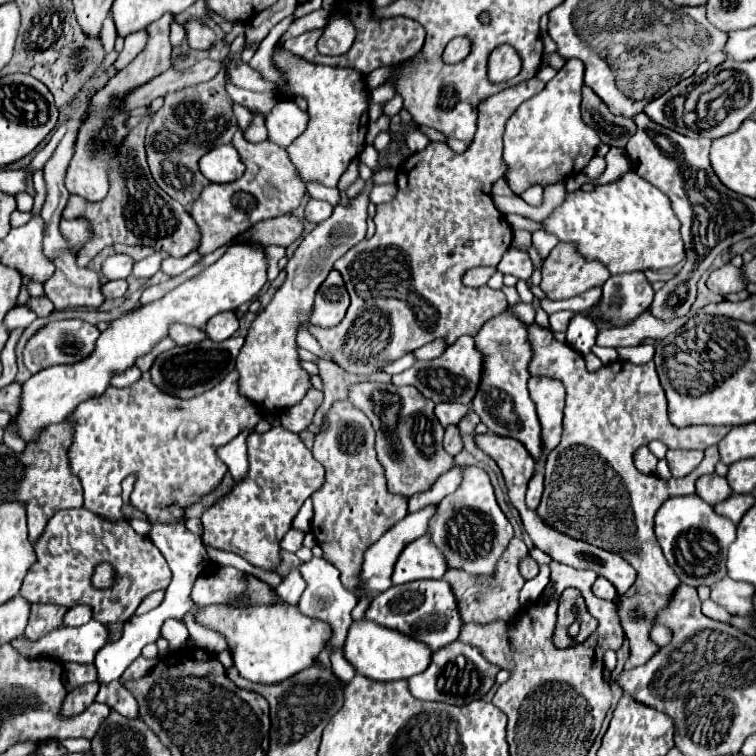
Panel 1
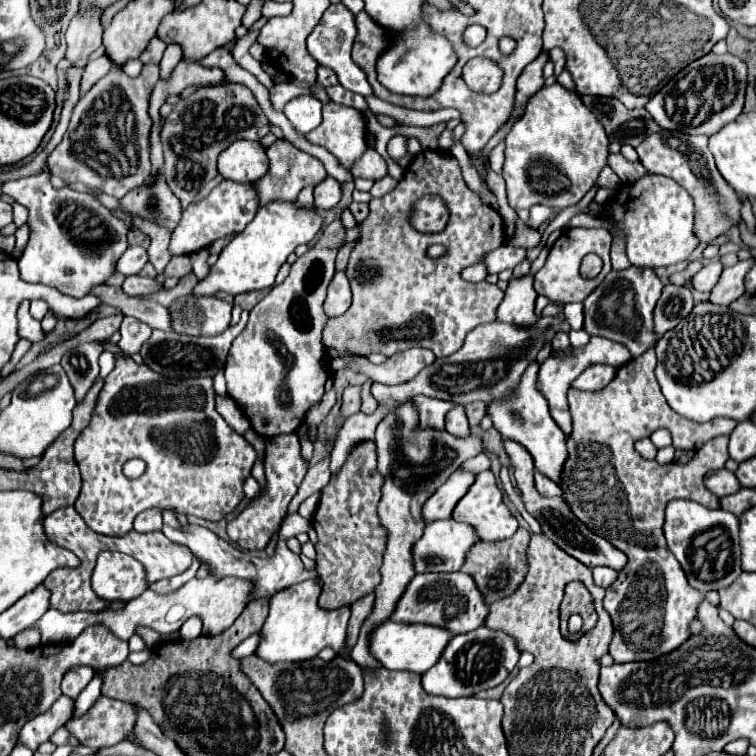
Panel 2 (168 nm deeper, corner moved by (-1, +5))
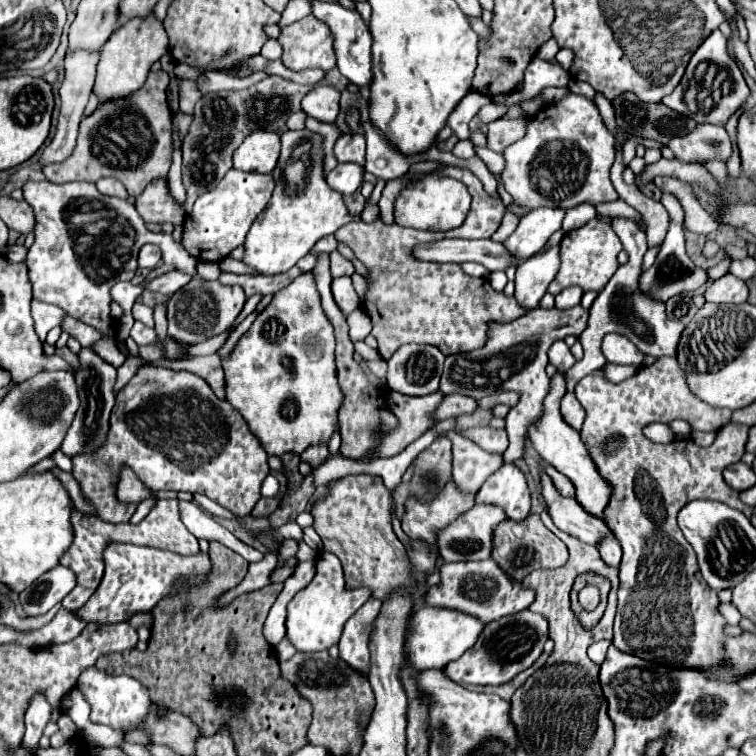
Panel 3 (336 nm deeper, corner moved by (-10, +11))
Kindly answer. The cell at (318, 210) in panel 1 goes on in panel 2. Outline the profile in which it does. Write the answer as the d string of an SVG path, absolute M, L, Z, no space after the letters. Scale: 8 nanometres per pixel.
M325 177L315 187L315 207L317 209L333 209L341 201L341 183L333 177Z

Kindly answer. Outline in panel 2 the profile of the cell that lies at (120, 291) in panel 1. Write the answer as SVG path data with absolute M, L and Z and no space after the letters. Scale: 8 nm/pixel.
M131 275L123 281L123 291L127 295L145 295L145 293L153 293L157 289L161 289L159 283L155 283L153 279L147 279L147 277L139 277L139 275Z

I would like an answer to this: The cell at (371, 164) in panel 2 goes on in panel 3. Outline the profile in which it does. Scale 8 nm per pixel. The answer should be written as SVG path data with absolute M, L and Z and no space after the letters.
M358 133L342 135L342 137L336 141L334 153L336 153L336 157L338 157L338 161L340 161L340 163L350 161L350 163L364 165L364 153L366 153L364 137L362 137L362 135L358 135Z

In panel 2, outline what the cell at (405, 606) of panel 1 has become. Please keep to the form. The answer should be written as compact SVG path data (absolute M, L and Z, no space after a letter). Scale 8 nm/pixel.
M459 571L457 573L421 573L421 575L415 575L405 587L401 599L395 605L391 619L403 621L403 623L435 625L435 627L447 629L451 635L459 635L481 627L487 613L489 609L483 603L481 593L477 591L471 575L465 575Z

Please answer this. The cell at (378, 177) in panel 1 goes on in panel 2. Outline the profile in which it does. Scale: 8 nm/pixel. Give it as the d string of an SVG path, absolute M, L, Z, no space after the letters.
M385 175L385 177L381 177L381 179L375 181L375 185L373 185L373 189L371 189L371 195L373 195L373 197L383 197L383 195L387 195L395 185L397 185L397 179Z

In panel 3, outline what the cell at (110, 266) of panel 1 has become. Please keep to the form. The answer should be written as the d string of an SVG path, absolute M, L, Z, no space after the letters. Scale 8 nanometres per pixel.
M144 245L138 255L138 265L142 269L154 269L162 261L162 253L156 245Z

